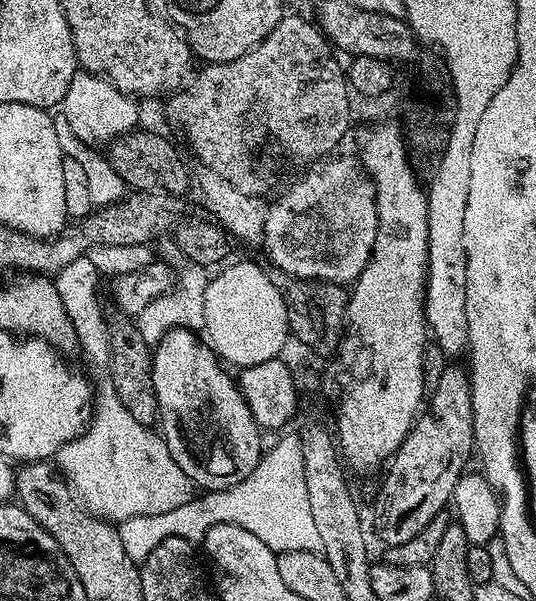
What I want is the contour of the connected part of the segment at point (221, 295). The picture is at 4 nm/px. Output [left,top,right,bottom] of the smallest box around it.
[204,261,290,369]

